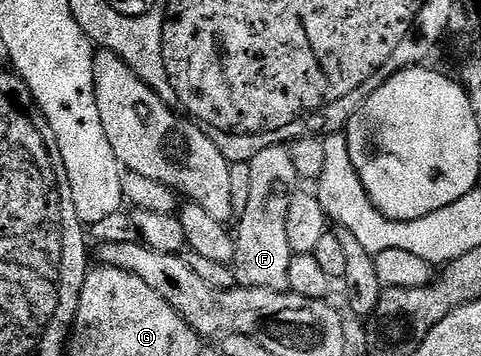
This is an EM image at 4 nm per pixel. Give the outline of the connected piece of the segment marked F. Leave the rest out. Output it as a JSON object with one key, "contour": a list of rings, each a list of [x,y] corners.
{"contour":[[[264,145],[257,156],[250,161],[252,176],[250,177],[249,202],[243,214],[238,215],[239,230],[234,231],[235,236],[235,260],[233,269],[235,281],[240,287],[265,288],[266,290],[286,291],[289,287],[289,264],[292,260],[292,252],[289,248],[289,236],[285,233],[285,216],[289,213],[289,200],[297,190],[297,179],[290,149],[284,146]]]}

